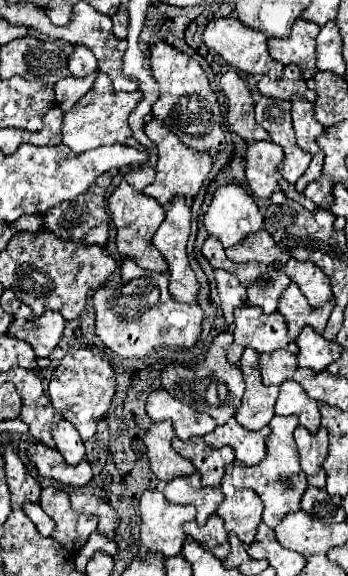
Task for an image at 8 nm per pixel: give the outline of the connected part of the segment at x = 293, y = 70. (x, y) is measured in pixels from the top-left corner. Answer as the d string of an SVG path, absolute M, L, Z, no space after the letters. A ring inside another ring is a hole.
M286 65L282 79L270 79L262 77L258 81L258 91L266 97L278 97L292 101L294 97L304 97L308 101L316 101L316 93L306 87L306 81L300 75L300 69L296 65Z

